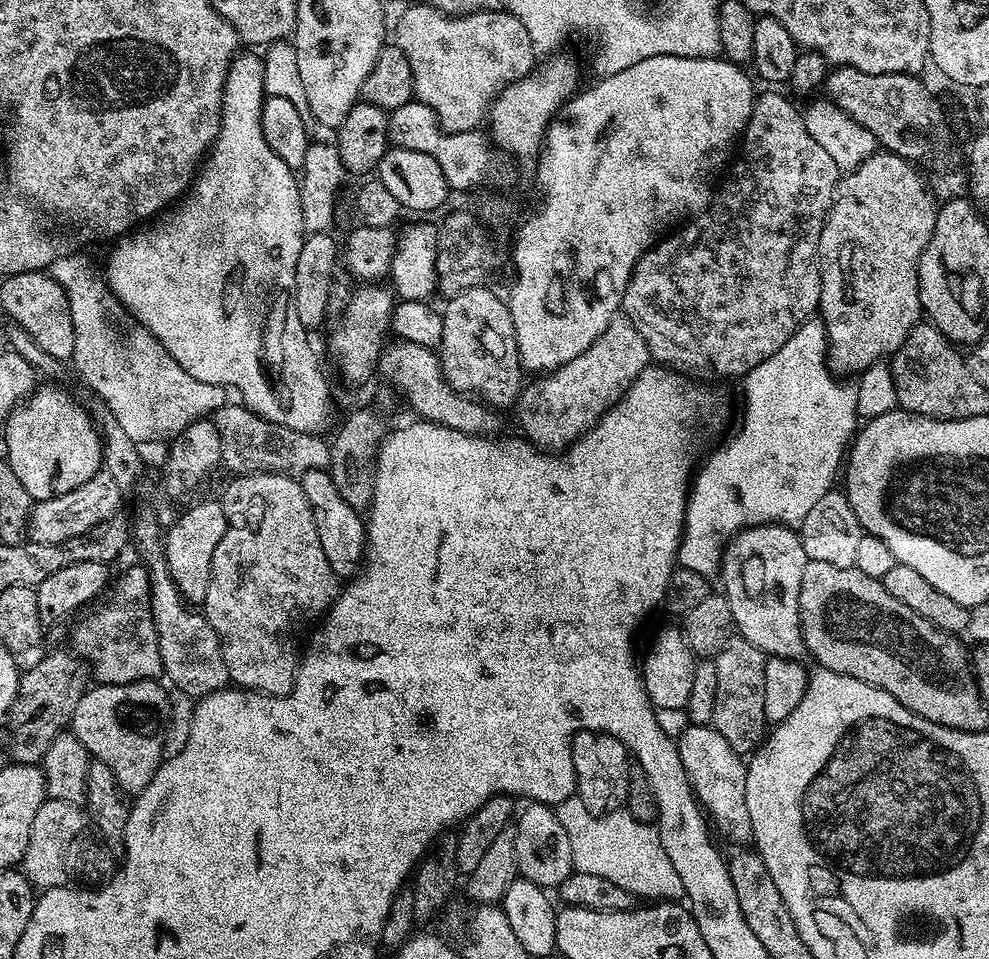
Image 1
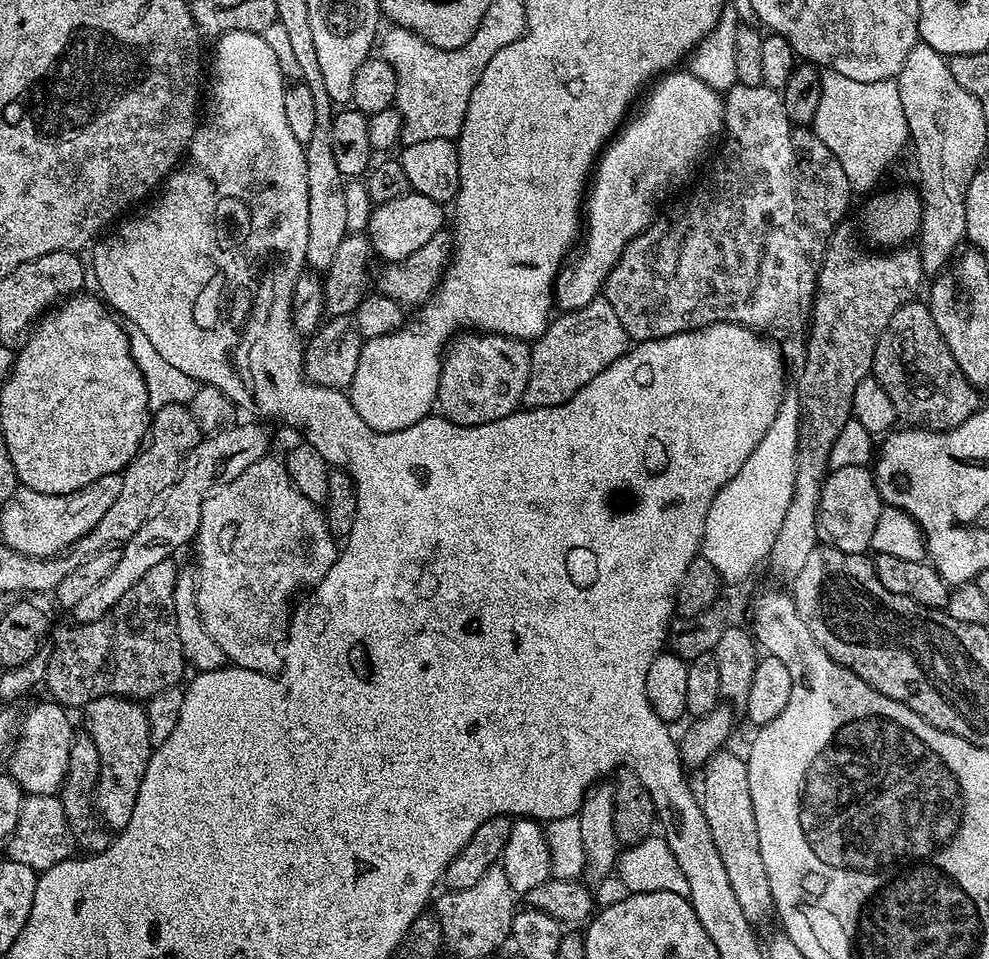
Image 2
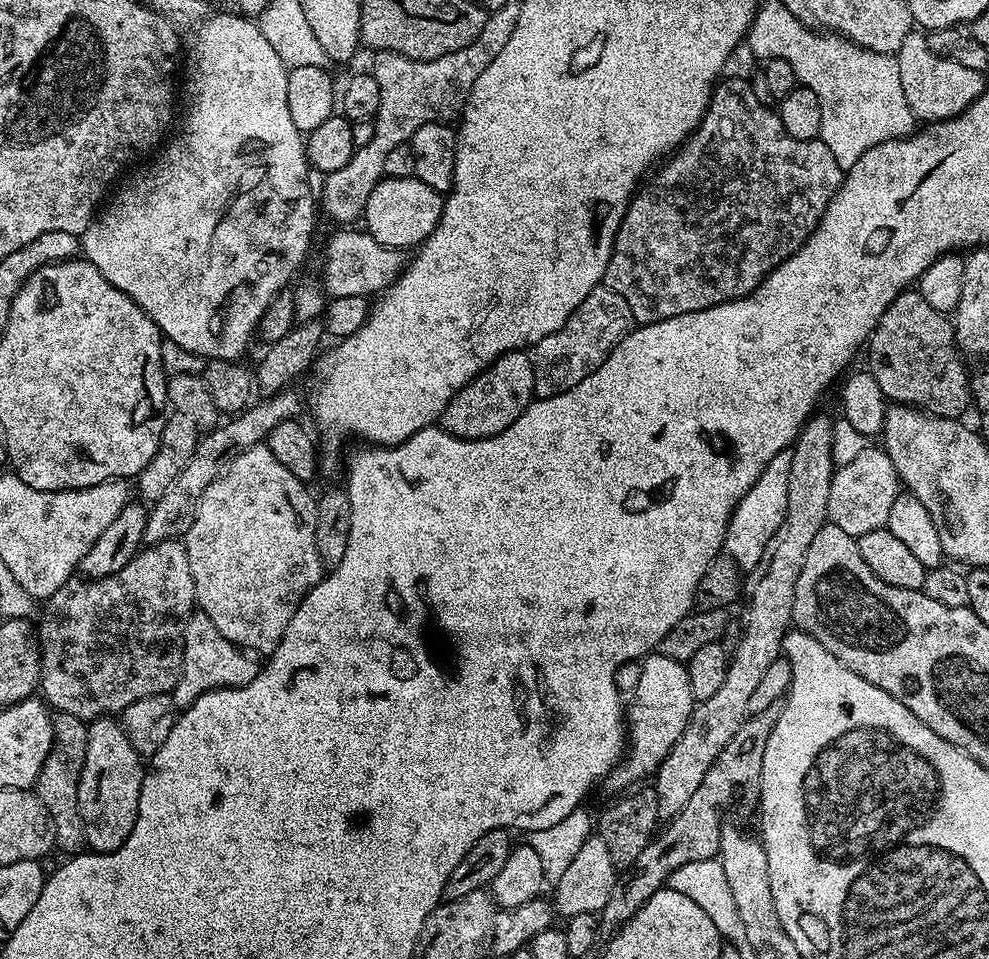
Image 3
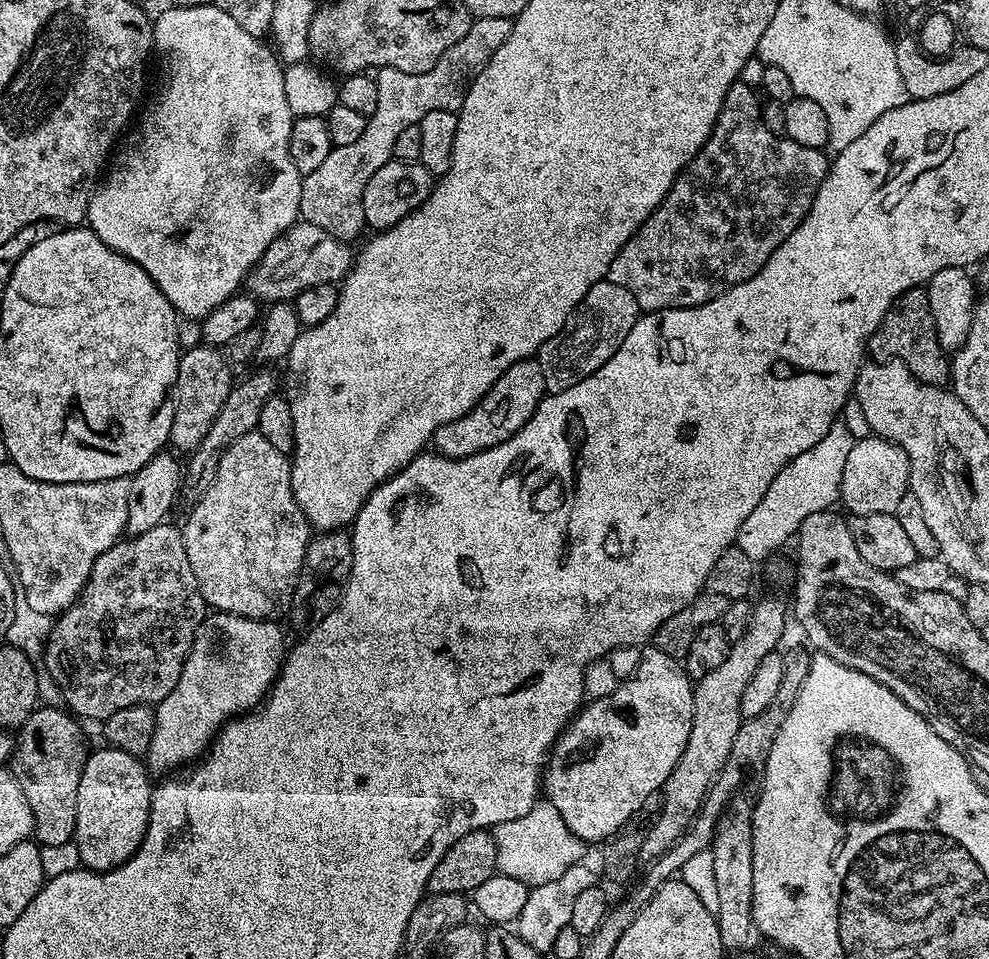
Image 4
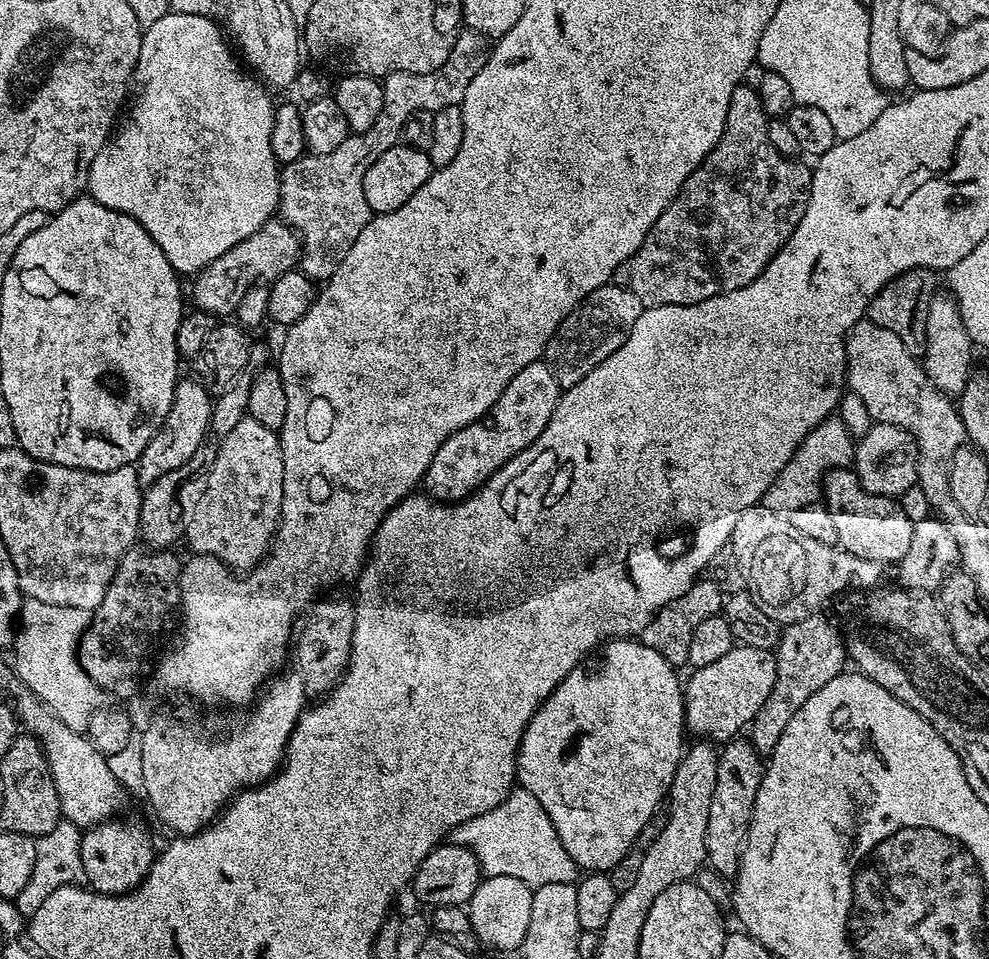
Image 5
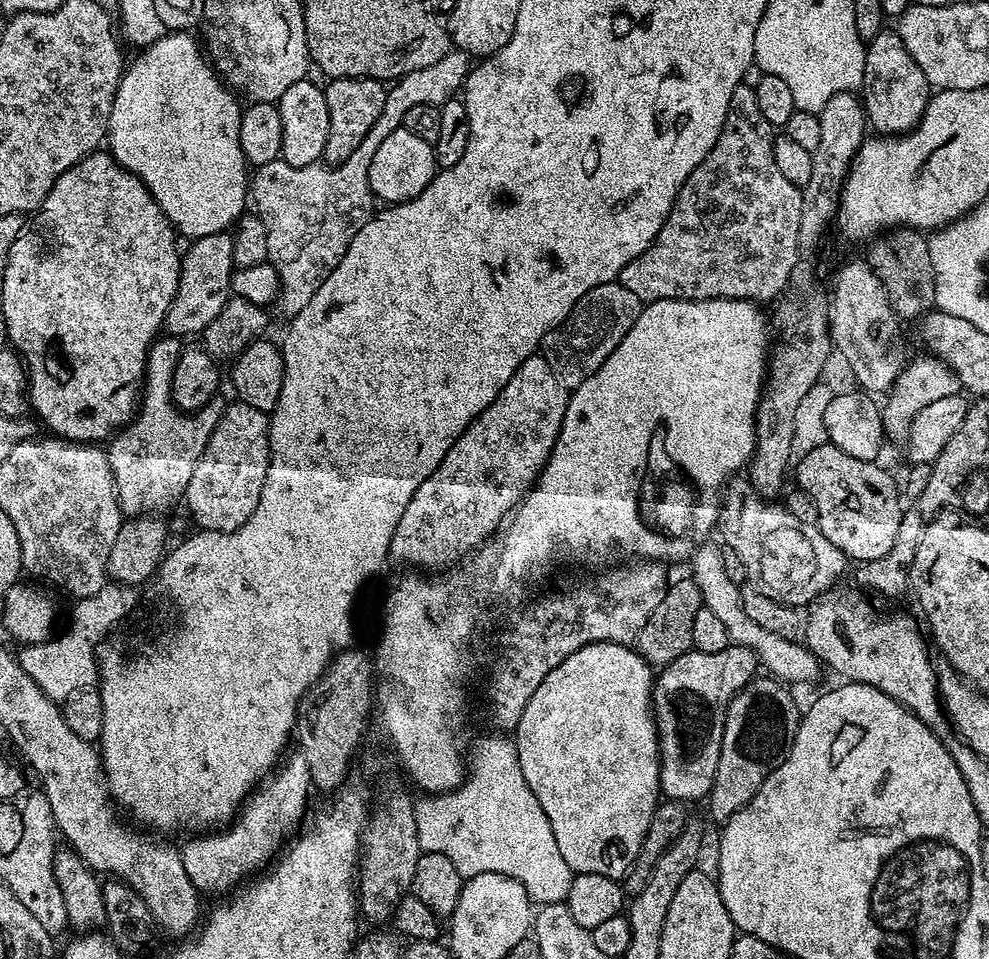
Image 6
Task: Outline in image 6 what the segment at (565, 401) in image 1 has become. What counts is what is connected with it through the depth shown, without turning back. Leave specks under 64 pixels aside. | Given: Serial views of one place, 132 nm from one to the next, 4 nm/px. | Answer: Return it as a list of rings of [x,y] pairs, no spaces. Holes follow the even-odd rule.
[[[619,282],[594,286],[594,290],[577,302],[572,313],[546,334],[542,345],[544,361],[556,371],[565,388],[577,388],[606,362],[606,358],[610,358],[618,342],[630,334],[630,326],[634,326],[641,307],[638,294],[630,294],[630,290]]]

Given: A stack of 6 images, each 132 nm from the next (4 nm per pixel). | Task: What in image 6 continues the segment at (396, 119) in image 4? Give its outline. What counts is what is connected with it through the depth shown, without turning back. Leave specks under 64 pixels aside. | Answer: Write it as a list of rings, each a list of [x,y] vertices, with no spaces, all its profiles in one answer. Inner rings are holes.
[[[450,50],[438,62],[434,62],[434,66],[426,66],[422,70],[414,70],[410,74],[399,77],[388,88],[386,94],[386,102],[382,106],[382,114],[378,114],[377,120],[374,121],[374,126],[370,126],[370,134],[366,134],[366,138],[362,138],[362,142],[358,145],[358,150],[354,150],[354,154],[350,154],[350,158],[346,158],[341,164],[329,164],[327,162],[317,162],[310,166],[290,166],[285,160],[275,160],[274,162],[266,162],[259,165],[251,173],[250,176],[250,200],[256,208],[255,215],[259,216],[262,225],[265,226],[268,233],[266,234],[266,246],[268,247],[267,263],[274,266],[274,270],[278,270],[278,278],[280,279],[280,295],[278,297],[278,309],[285,318],[291,318],[302,314],[302,309],[310,303],[310,298],[314,298],[314,294],[318,291],[318,286],[322,286],[322,282],[326,282],[326,278],[330,278],[330,274],[334,270],[334,266],[338,266],[338,262],[342,262],[342,254],[346,254],[346,249],[349,248],[350,242],[354,242],[354,234],[358,234],[358,230],[362,230],[362,226],[374,214],[374,197],[370,190],[370,162],[374,162],[374,154],[378,154],[378,146],[382,146],[382,142],[390,134],[394,134],[394,130],[402,127],[406,118],[406,110],[410,110],[419,104],[435,104],[437,106],[444,103],[445,100],[455,97],[457,93],[463,89],[464,80],[468,77],[470,71],[470,57],[468,53],[459,50]]]

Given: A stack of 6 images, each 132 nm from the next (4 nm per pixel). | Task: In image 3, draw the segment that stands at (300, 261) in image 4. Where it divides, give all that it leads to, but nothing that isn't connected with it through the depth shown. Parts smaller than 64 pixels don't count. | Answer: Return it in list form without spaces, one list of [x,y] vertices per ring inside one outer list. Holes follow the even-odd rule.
[[[348,226],[336,230],[324,248],[324,276],[322,283],[329,297],[350,298],[351,296],[375,297],[394,283],[404,270],[406,256],[401,249],[387,248],[382,242],[374,242],[367,230],[355,232]]]

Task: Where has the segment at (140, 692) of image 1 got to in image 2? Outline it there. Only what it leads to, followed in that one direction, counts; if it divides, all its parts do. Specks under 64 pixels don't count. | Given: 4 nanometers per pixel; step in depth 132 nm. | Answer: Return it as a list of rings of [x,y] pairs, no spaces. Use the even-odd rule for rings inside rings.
[[[103,696],[94,698],[82,709],[84,716],[83,731],[94,738],[94,746],[98,746],[100,773],[96,783],[96,814],[109,829],[119,830],[130,822],[130,814],[134,814],[134,802],[138,802],[138,786],[142,786],[142,774],[146,774],[148,760],[154,747],[150,738],[150,726],[144,713],[145,705],[126,696]]]

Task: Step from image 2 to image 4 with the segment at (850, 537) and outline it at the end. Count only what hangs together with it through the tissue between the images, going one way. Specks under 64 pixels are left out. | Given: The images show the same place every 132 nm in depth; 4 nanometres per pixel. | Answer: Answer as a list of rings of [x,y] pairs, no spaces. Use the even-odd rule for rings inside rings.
[[[874,435],[857,439],[846,457],[846,470],[842,470],[839,503],[845,504],[852,516],[893,513],[902,496],[910,490],[909,474],[908,459],[897,444]]]

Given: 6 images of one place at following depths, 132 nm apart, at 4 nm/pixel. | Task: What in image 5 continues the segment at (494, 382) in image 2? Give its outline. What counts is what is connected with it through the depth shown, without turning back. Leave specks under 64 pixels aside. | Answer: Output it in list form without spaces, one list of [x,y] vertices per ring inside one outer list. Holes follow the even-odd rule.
[[[537,362],[518,370],[518,374],[514,374],[510,386],[506,386],[506,390],[502,390],[502,398],[498,398],[498,402],[494,402],[492,409],[481,420],[475,420],[473,424],[458,430],[458,434],[446,438],[446,442],[442,442],[438,454],[434,454],[434,462],[430,462],[430,470],[426,477],[427,495],[431,496],[433,500],[445,502],[459,502],[471,496],[489,476],[493,476],[510,458],[514,458],[522,450],[526,450],[536,441],[538,434],[542,434],[542,430],[546,430],[546,422],[550,422],[550,418],[558,406],[561,391],[560,383],[554,378],[548,365],[543,362]]]

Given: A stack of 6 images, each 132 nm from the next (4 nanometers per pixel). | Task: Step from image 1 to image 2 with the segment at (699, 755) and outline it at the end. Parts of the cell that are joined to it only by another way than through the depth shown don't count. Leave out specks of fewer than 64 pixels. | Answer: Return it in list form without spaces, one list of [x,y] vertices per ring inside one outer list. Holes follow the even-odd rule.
[[[729,750],[715,752],[702,766],[704,772],[704,785],[698,788],[698,799],[702,810],[706,814],[706,826],[710,826],[710,834],[714,838],[714,846],[718,846],[718,858],[722,858],[722,866],[726,866],[726,875],[730,878],[730,887],[734,890],[734,898],[738,898],[738,906],[742,906],[742,914],[753,926],[759,925],[759,920],[764,920],[769,915],[773,915],[772,895],[770,894],[770,878],[766,878],[766,865],[762,863],[762,850],[758,847],[758,822],[754,822],[754,802],[750,798],[750,774],[748,773],[748,761],[743,755],[735,756]]]

